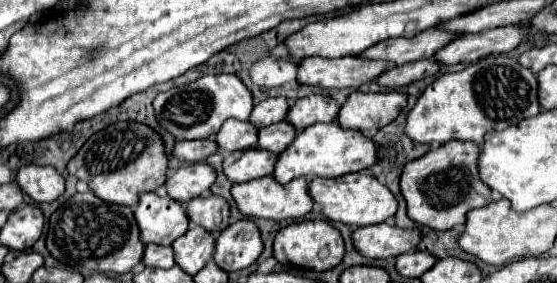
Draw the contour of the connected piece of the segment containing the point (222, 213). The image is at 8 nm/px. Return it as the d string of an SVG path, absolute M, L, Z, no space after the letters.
M206 193L188 203L188 217L212 233L222 233L228 227L230 205L224 197Z

